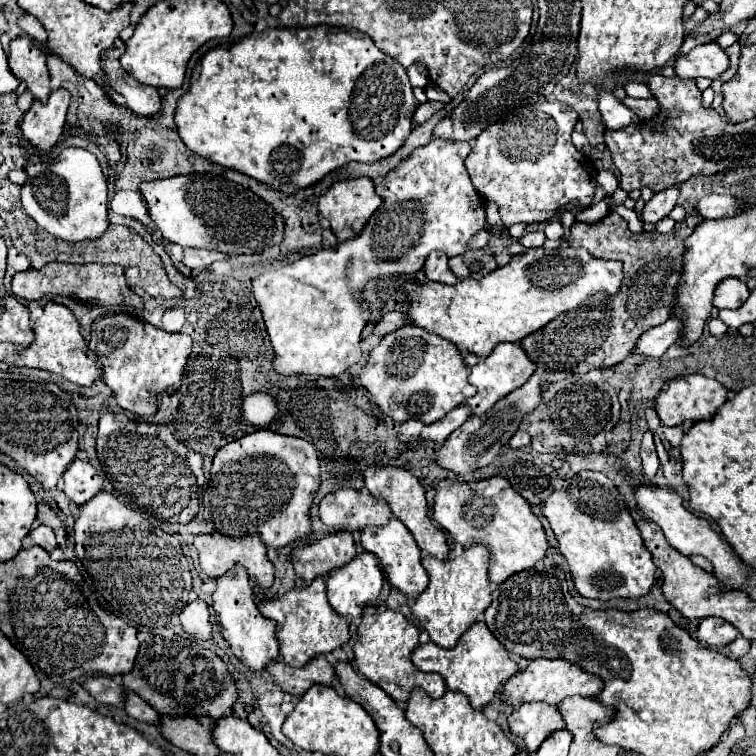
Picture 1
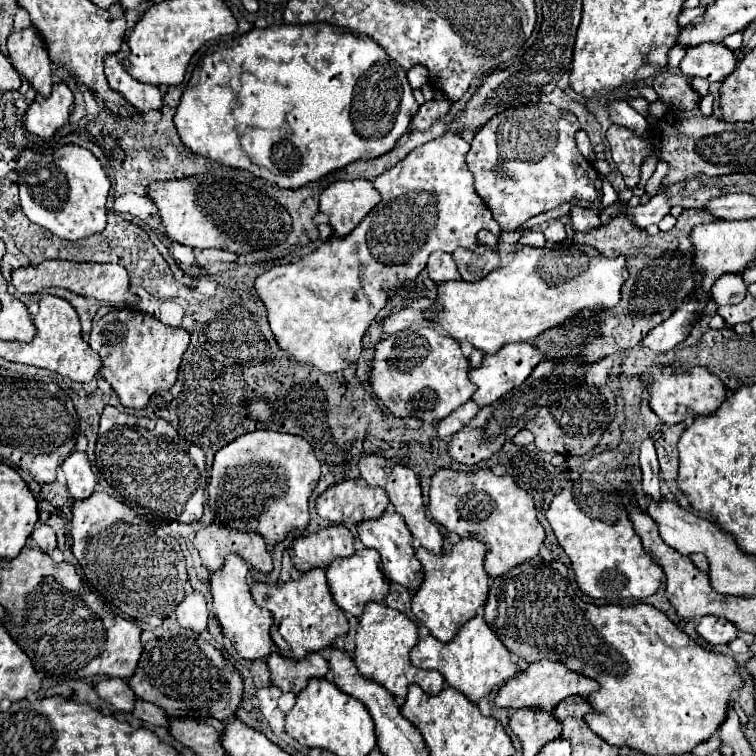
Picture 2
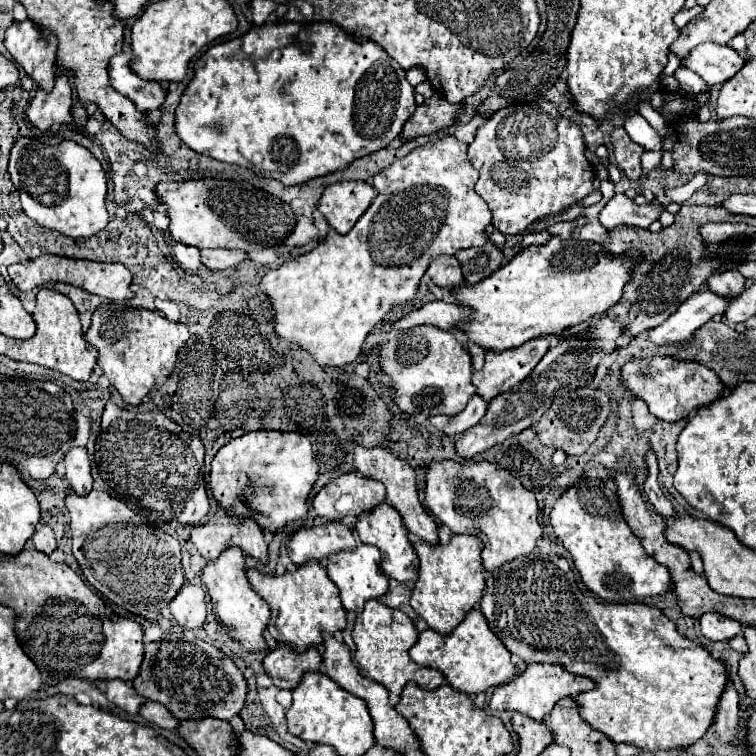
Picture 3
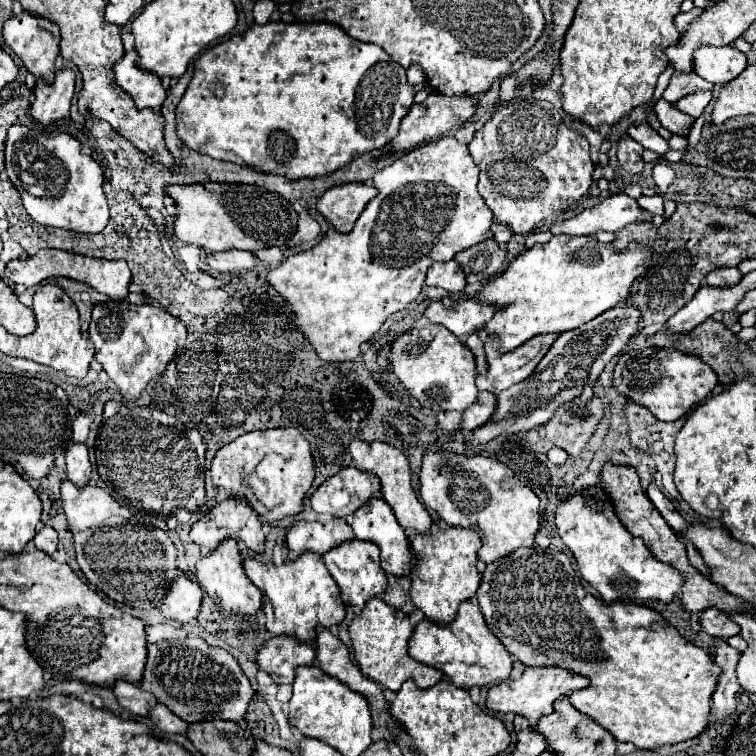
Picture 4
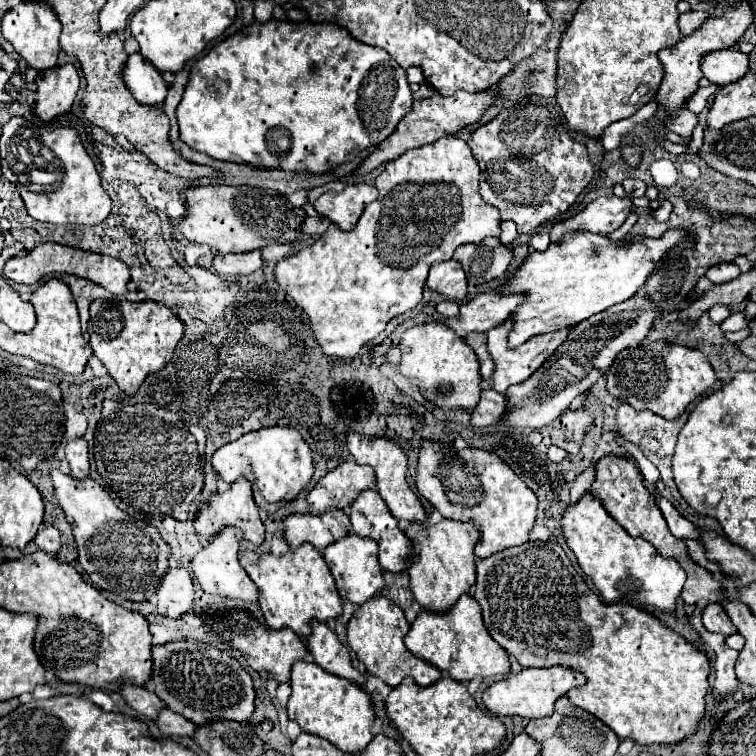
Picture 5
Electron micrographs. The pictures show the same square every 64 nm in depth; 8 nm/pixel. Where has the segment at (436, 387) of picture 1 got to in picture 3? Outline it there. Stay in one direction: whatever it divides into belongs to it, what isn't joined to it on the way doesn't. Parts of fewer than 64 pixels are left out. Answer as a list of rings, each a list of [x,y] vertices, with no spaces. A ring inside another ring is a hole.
[[[414,326],[410,330],[406,330],[404,334],[400,334],[396,340],[388,340],[386,344],[382,344],[382,354],[380,354],[380,366],[382,366],[382,372],[386,372],[390,378],[392,378],[392,388],[394,388],[394,396],[396,396],[396,404],[402,412],[408,412],[408,414],[418,414],[422,412],[424,416],[436,416],[436,414],[450,414],[454,416],[456,412],[462,412],[468,404],[468,400],[476,394],[476,386],[472,384],[472,358],[470,358],[470,352],[462,348],[462,344],[454,338],[452,332],[448,330],[442,330],[442,328],[436,328],[436,326]]]

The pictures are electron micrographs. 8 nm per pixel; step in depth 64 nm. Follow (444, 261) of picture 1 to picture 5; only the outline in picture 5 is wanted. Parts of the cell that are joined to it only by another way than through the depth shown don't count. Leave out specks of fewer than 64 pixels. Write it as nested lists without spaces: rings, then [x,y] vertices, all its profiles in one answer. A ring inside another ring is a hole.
[[[456,260],[432,264],[426,286],[454,302],[462,302],[468,298],[466,274],[460,268],[460,264],[456,264]]]

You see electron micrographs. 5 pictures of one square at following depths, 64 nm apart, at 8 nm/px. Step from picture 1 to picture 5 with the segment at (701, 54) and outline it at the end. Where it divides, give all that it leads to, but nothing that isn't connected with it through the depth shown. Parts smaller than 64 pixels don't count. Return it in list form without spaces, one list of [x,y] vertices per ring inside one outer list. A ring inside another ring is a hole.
[[[726,48],[720,52],[712,52],[702,60],[702,74],[714,84],[726,86],[730,82],[742,80],[748,72],[748,56],[738,48]]]

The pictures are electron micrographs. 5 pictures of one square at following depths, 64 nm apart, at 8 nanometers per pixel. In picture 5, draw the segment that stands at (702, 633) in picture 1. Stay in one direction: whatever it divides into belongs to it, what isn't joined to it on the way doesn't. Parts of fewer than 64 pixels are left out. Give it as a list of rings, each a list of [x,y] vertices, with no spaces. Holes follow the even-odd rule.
[[[708,604],[702,610],[702,622],[706,626],[706,630],[710,632],[720,632],[724,636],[730,636],[736,632],[736,626],[732,624],[732,620],[728,618],[728,614],[724,612],[724,608],[720,604]]]

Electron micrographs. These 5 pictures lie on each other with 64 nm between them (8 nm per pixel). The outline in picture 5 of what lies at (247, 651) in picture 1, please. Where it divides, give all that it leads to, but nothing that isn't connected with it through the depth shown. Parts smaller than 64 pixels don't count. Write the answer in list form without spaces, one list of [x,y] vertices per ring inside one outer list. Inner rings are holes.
[[[224,526],[216,536],[208,540],[208,544],[202,546],[202,550],[192,558],[192,572],[202,590],[206,592],[218,592],[224,598],[240,598],[246,602],[256,602],[256,584],[252,584],[250,576],[244,572],[244,568],[238,564],[238,538],[236,528]]]

